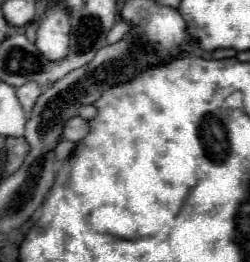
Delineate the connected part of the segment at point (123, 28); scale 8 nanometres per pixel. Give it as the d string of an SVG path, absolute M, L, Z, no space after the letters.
M116 23L116 25L108 31L106 41L108 41L108 43L118 43L118 41L126 35L126 31L128 31L128 25L126 25L126 23Z

